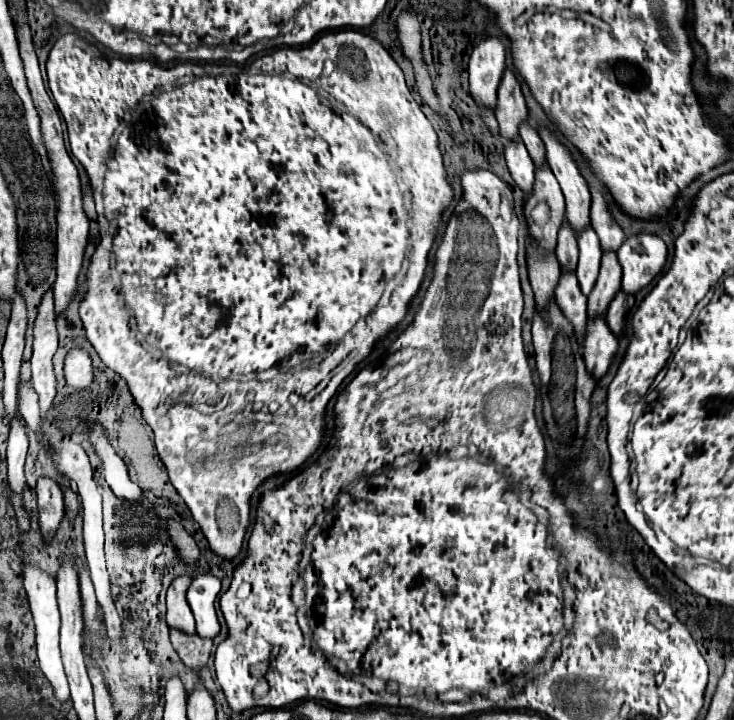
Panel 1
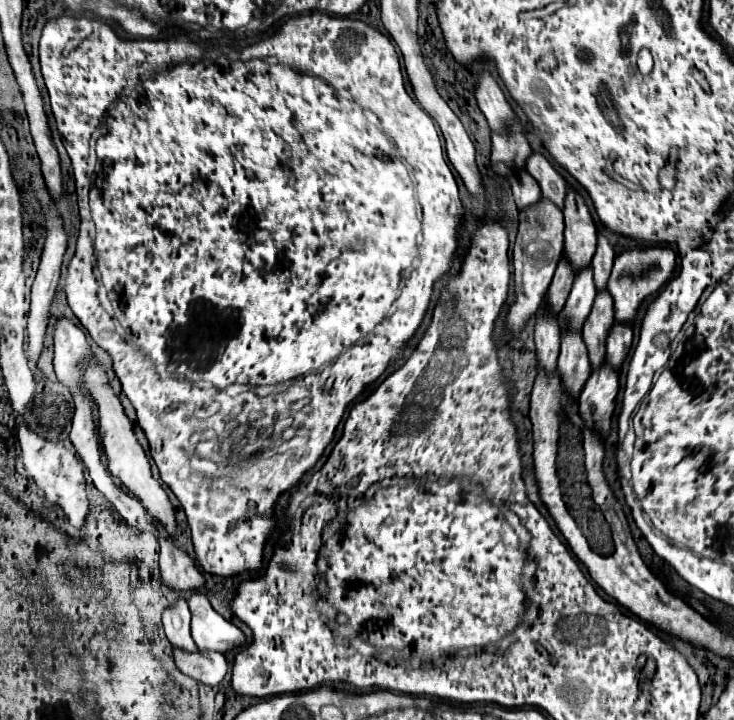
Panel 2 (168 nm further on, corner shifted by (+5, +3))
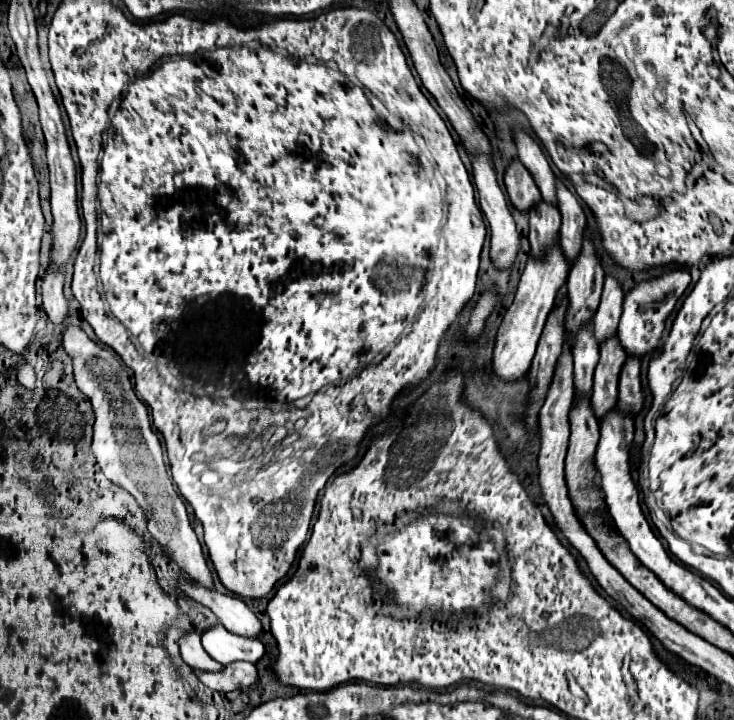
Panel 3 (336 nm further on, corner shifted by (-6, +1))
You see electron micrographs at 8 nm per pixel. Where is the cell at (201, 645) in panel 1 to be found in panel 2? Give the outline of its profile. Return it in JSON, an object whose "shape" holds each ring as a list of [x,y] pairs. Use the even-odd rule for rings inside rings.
{"shape":[[[173,647],[173,655],[175,655],[177,667],[185,675],[189,675],[205,685],[217,685],[227,675],[227,661],[225,661],[223,653],[217,653],[217,651],[185,653],[183,649]]]}

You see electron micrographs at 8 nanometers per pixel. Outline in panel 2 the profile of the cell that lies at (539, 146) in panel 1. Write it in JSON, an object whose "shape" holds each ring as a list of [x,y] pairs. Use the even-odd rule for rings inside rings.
{"shape":[[[533,151],[529,155],[529,161],[525,163],[525,167],[537,179],[543,197],[547,197],[553,203],[557,203],[559,207],[563,207],[563,199],[565,199],[565,193],[567,193],[567,183],[559,175],[559,171],[547,161],[547,157],[541,155],[539,151]]]}

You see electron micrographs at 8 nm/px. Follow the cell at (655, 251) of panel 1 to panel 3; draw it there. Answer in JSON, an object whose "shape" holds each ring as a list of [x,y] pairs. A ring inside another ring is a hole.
{"shape":[[[670,271],[666,275],[662,275],[660,279],[652,279],[646,283],[638,283],[624,299],[624,311],[620,317],[620,327],[618,327],[618,341],[622,345],[622,349],[626,351],[628,357],[636,357],[642,359],[648,353],[654,353],[658,349],[666,319],[670,317],[670,313],[676,307],[676,301],[680,299],[680,295],[686,291],[686,287],[690,285],[690,275],[688,271]]]}

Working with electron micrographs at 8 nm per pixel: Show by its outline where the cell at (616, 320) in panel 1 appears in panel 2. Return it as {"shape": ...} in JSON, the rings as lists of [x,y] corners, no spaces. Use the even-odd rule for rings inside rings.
{"shape":[[[615,321],[613,327],[609,329],[609,335],[607,335],[607,359],[615,369],[619,369],[623,359],[627,357],[631,341],[633,341],[631,325]]]}

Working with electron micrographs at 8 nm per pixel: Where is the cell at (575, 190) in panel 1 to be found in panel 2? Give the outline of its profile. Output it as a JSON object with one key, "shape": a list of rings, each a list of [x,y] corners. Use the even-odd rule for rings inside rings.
{"shape":[[[567,187],[567,197],[563,205],[565,215],[565,251],[563,255],[569,259],[575,271],[589,265],[595,243],[597,243],[597,227],[593,217],[585,205],[585,199],[573,187]]]}

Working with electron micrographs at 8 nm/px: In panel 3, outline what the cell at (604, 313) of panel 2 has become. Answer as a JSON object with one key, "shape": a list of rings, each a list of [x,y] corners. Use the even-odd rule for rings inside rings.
{"shape":[[[612,337],[600,345],[600,363],[594,373],[594,391],[590,397],[590,405],[594,417],[600,421],[604,411],[612,411],[618,401],[618,377],[622,365],[626,361],[626,353],[618,343],[618,337]]]}

